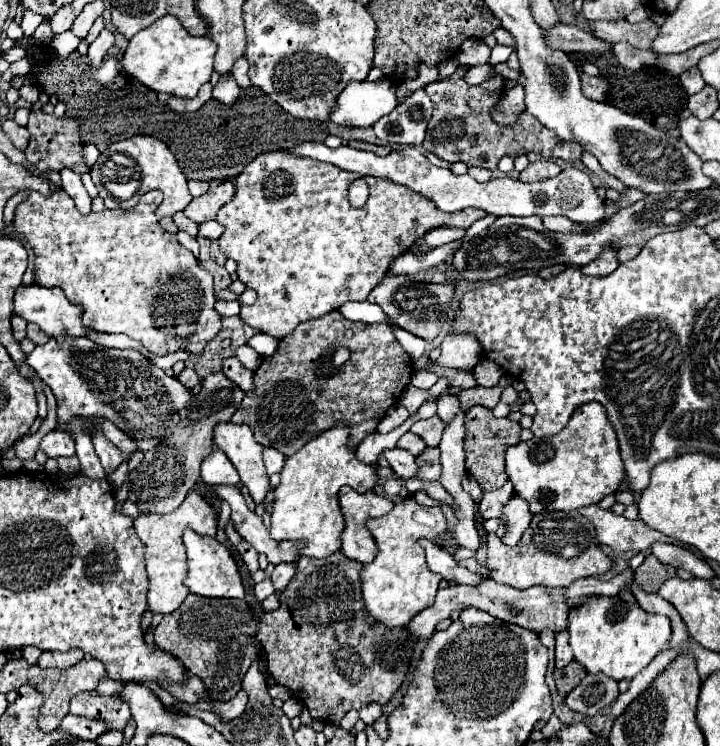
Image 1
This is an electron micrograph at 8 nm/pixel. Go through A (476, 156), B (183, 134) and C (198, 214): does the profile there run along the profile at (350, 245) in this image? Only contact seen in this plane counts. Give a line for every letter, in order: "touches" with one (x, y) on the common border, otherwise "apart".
A: apart
B: touches (256, 157)
C: touches (228, 201)

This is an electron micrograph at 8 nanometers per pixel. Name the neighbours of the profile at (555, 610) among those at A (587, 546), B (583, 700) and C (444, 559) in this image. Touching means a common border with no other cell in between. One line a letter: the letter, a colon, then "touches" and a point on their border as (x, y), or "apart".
A: touches (523, 589)
B: apart
C: touches (471, 585)

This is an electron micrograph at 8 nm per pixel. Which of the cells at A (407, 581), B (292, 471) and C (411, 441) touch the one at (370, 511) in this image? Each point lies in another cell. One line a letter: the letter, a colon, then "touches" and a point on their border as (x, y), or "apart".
A: touches (372, 533)
B: touches (341, 508)
C: apart

